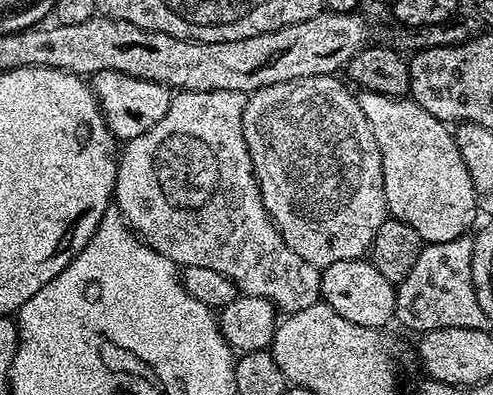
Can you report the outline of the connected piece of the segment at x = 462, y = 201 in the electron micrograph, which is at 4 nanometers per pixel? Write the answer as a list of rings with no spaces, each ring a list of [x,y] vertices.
[[[362,91],[359,107],[381,152],[385,200],[392,218],[399,218],[423,237],[424,243],[464,237],[475,222],[473,180],[448,123],[437,120],[410,97],[390,98]]]

